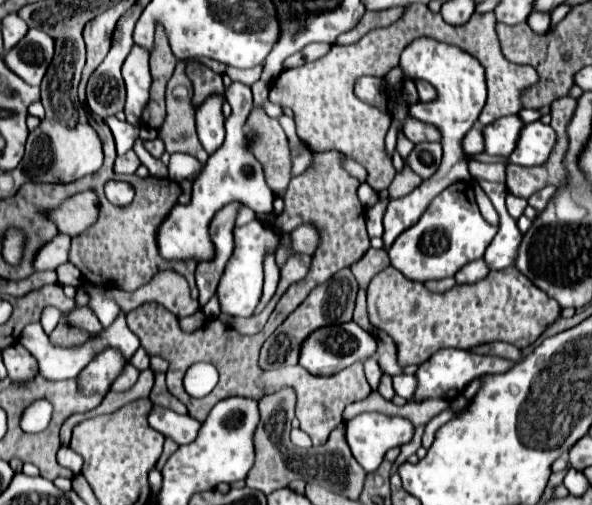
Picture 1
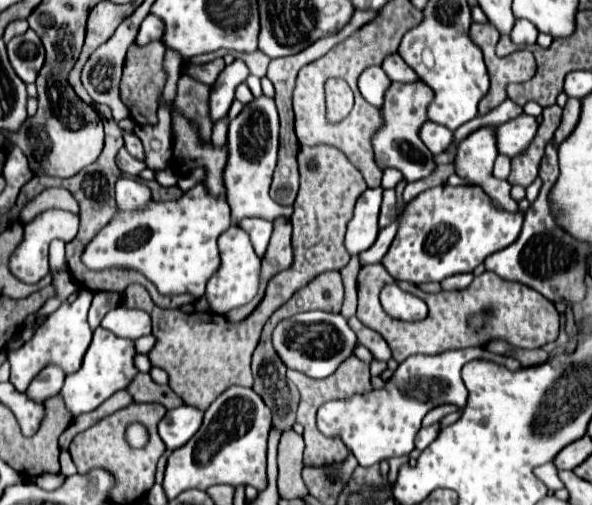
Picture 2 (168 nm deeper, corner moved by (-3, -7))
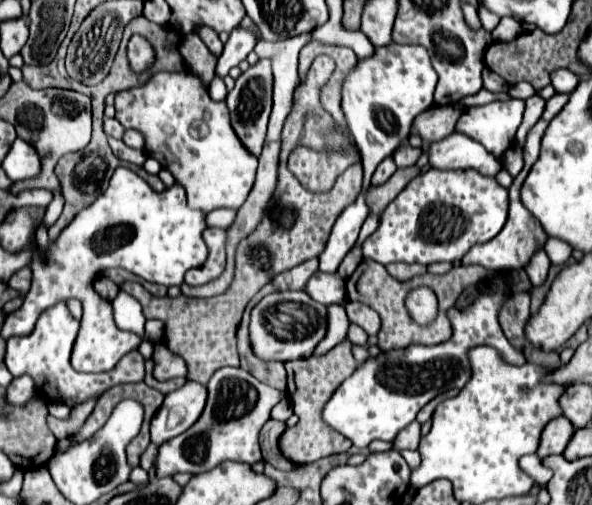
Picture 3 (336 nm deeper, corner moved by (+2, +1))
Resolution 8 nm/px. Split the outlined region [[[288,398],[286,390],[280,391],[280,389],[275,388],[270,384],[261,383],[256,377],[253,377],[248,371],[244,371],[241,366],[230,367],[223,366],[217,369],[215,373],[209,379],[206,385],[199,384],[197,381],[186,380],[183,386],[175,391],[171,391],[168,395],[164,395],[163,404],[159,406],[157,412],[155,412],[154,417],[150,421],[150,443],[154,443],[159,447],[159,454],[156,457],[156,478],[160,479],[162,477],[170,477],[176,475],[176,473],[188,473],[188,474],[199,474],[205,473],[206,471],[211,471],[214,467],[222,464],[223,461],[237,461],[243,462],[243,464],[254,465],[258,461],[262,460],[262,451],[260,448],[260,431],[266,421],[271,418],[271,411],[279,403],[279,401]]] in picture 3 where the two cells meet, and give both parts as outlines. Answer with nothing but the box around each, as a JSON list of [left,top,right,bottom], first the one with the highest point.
[[155,366,288,479],[150,380,207,447]]

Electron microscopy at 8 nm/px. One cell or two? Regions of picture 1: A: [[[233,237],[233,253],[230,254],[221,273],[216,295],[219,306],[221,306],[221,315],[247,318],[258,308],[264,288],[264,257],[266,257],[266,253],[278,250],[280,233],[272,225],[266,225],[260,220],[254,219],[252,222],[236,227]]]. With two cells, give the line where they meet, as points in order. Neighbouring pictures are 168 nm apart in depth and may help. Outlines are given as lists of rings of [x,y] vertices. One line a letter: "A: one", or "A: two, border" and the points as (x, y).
A: one

